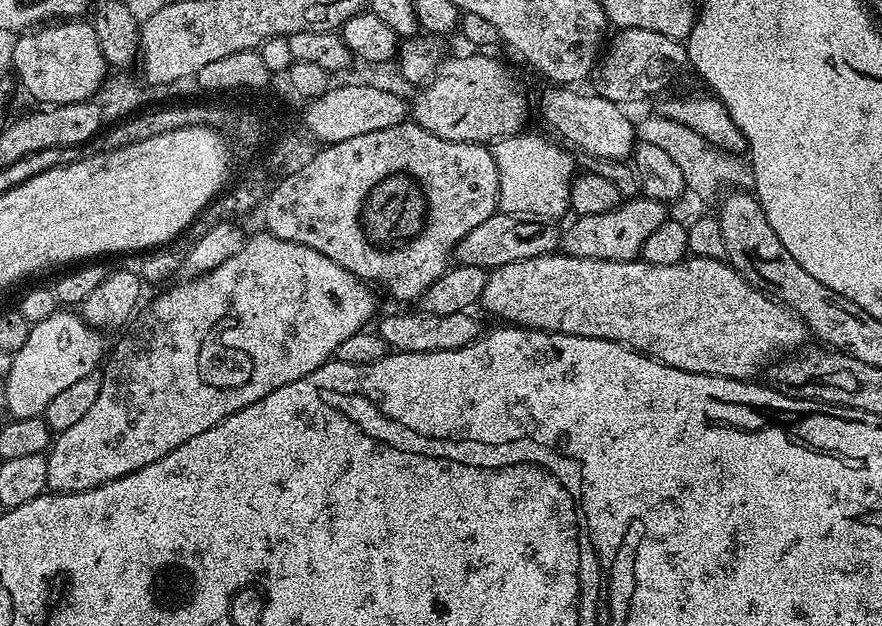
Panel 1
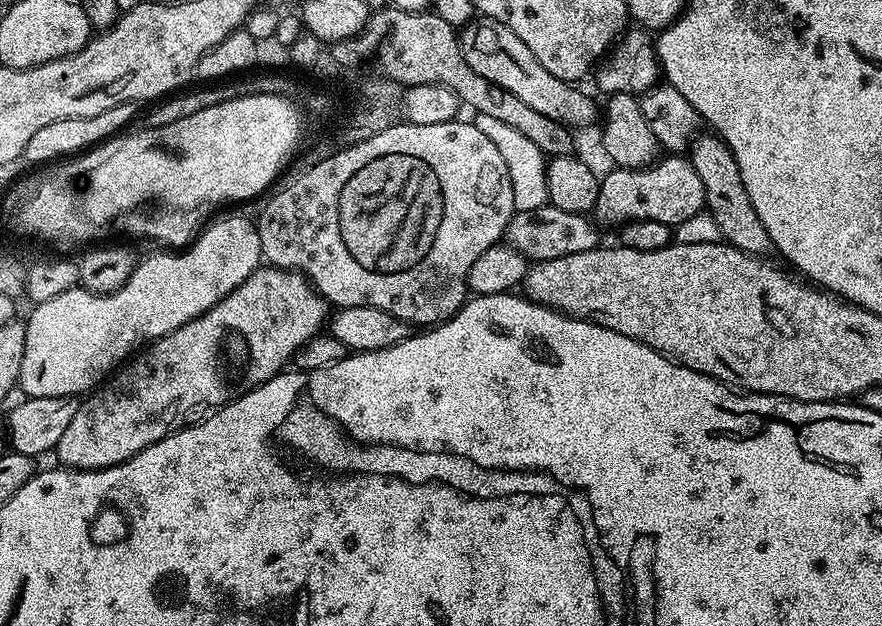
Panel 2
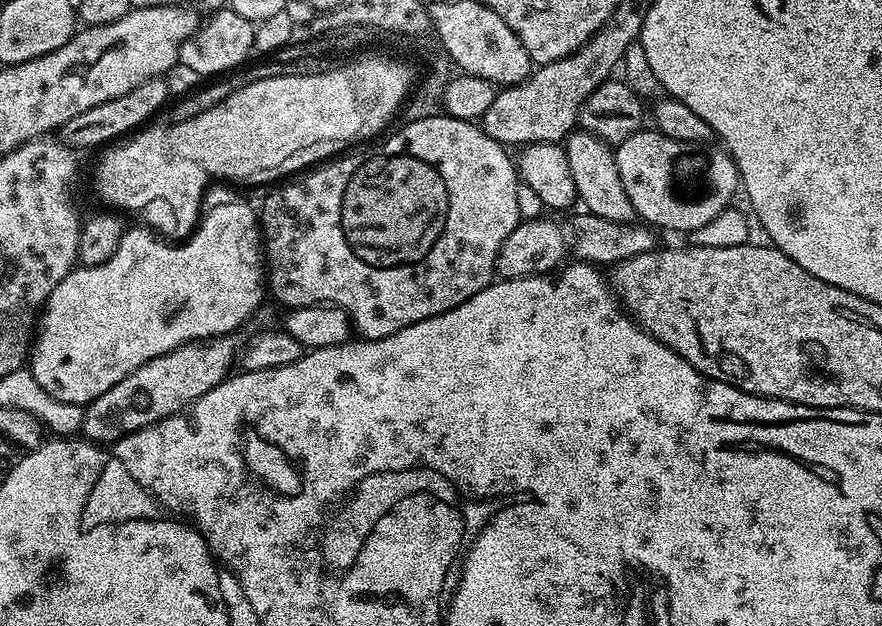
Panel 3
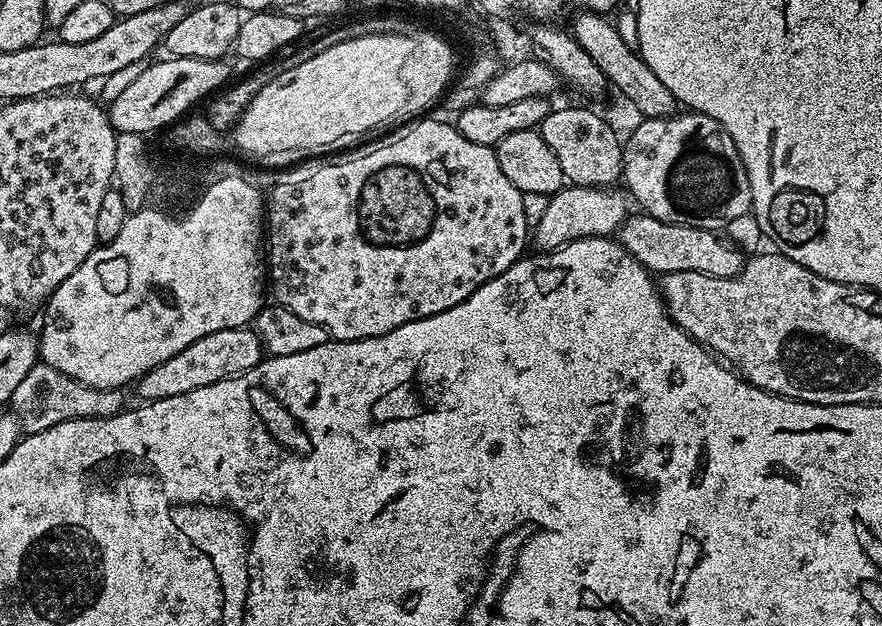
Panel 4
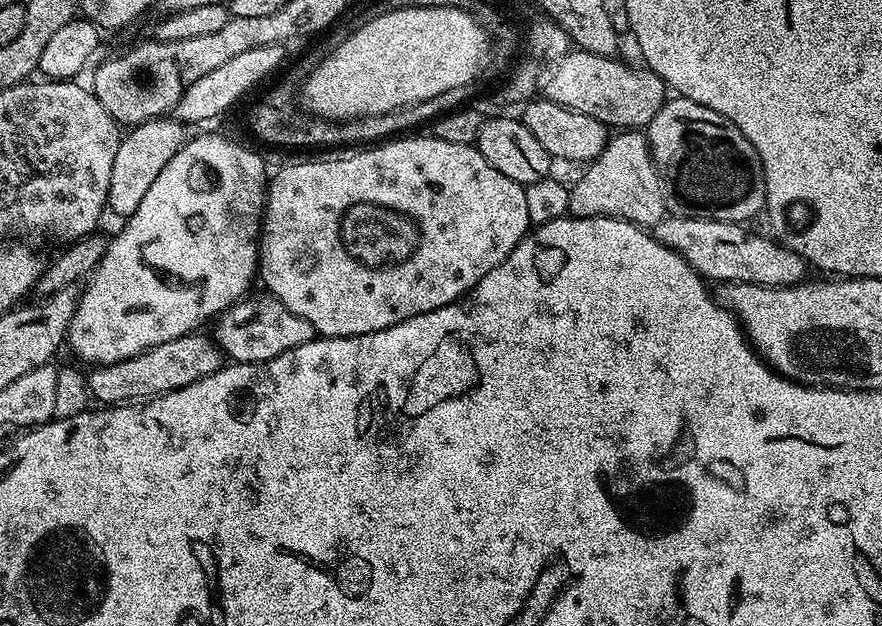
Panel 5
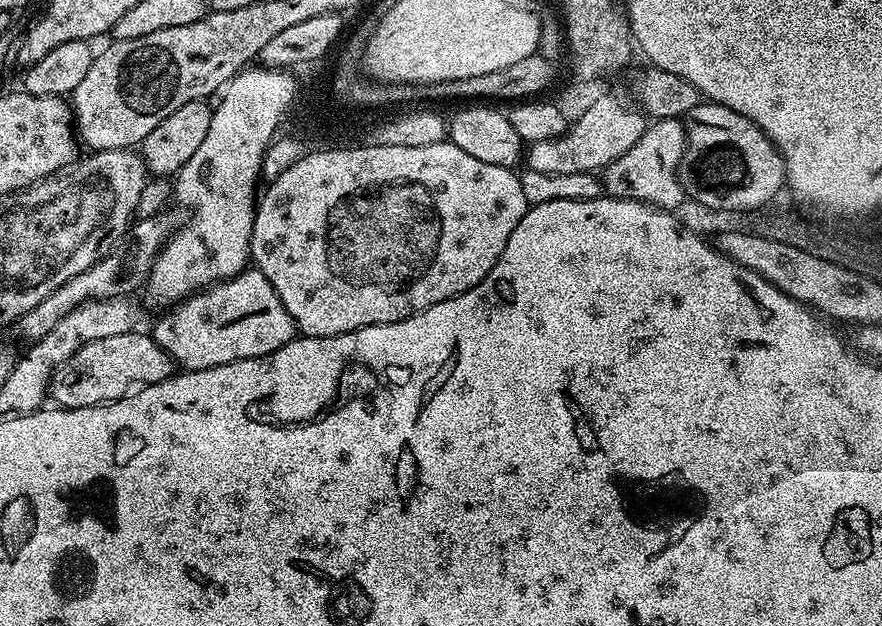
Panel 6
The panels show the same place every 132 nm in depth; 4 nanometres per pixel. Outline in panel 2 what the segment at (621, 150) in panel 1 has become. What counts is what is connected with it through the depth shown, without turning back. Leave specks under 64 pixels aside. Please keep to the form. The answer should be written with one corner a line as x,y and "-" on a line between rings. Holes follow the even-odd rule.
476,18
471,24
464,25
459,37
462,54
466,62
470,62
474,74
482,74
482,78
502,86
502,90
510,90
510,94
522,98
522,102
538,110
538,114
546,114
546,118
558,120
572,130
586,127
595,116
597,119
598,104
596,108
595,102
569,81
554,78
554,74
550,74
534,54
530,54
526,42
522,42
514,30
502,26
497,20

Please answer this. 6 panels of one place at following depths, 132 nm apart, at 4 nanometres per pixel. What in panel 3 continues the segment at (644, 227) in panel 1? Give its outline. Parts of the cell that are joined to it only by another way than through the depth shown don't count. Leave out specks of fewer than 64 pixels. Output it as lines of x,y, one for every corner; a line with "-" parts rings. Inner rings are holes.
641,130
635,132
630,138
626,138
622,143
615,145
614,151
616,153
616,165
618,166
618,178
622,182
622,186
626,186
626,194
630,197
630,202
634,206
637,217
643,223
651,226
653,229
661,230
665,228
668,232
683,232
683,234
689,234
690,232
697,230
700,226
705,226
708,222
713,221
718,217
718,214
722,214
733,203
736,192
738,196
738,189
741,187
740,175
736,169
736,163
732,161
731,156
724,151
723,147
715,146
711,148
711,143
705,142
703,144
695,144
694,142
686,142
685,140
675,140
669,136
664,136
662,133
655,130

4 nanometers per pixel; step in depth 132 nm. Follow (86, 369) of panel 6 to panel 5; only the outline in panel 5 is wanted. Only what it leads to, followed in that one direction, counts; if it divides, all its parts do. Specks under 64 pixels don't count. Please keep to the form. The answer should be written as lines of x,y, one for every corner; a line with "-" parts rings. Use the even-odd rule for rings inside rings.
199,331
190,332
182,338
162,342
162,346
154,346
134,358
93,367
86,376
91,399
100,400
96,402
104,406
128,406
141,398
182,390
182,386
190,386
190,382
198,382
198,378
214,374
225,367
226,357
211,335
200,335
204,334

